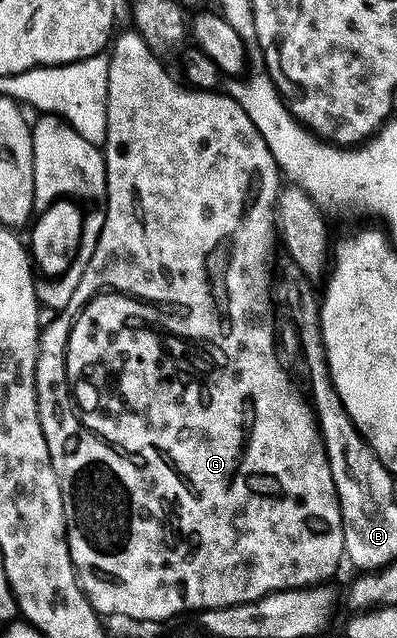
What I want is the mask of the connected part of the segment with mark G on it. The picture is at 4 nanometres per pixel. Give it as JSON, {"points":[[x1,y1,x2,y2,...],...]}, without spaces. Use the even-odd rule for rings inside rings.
{"points":[[132,28,126,30,126,34,118,33,112,39,111,49,107,54,109,130,105,133,103,147,107,176,103,203,105,211,103,228,99,232,95,252,91,260,87,260,87,268,83,276,79,276,79,288,71,292,71,300,67,300,65,307,56,311,52,315,53,319,49,323,46,321,41,327,37,340,35,388,43,436,51,452,51,464,59,480,59,492,63,496,65,539,69,542,73,571,77,574,77,585,98,615,118,614,121,618,157,622,160,618,173,618,184,610,193,610,192,612,214,610,259,600,263,596,274,594,276,590,295,590,324,583,336,572,337,565,340,562,342,564,345,550,340,500,336,496,335,483,331,476,325,441,321,438,317,415,314,413,310,399,297,391,296,384,289,379,288,372,281,367,281,362,277,359,277,356,279,357,278,335,275,333,275,327,273,328,273,314,269,311,269,269,271,271,274,269,273,249,276,246,278,249,279,246,277,195,283,189,283,175,277,168,275,156,271,156,271,148,267,148,267,140,259,136,259,128,255,128,251,116,247,116,245,109,232,96,225,92,219,94,216,89,190,88,176,78,177,83,165,71,164,64,157,62,158,55,150,50,141,35],[104,286,109,290,122,290,125,294,97,294,85,306,85,301],[180,302,185,302,187,306,211,306,209,302,231,302,231,328,227,330,225,336,223,332,215,332,219,336,215,344,219,350,223,350,219,354,231,356,231,368,191,368,191,362,185,356,187,336,177,334,177,322,169,322,169,309],[105,334,109,334,109,338,121,338,121,346,133,346,133,342,137,342,137,346,145,346,145,350,141,350,141,358,137,358,137,366,129,366,129,370,121,366,121,378,117,378,117,366,109,366,109,362,93,362,93,378,89,378,89,362,81,362,81,354,77,354,77,362,73,362,73,346,67,346,68,339,72,342,85,342,85,338,105,338],[67,376,75,376,77,398,81,398,81,406,85,409,85,419,89,421,89,426,93,426,93,430,101,430,105,438,116,440,123,448,123,457,117,458,117,454,109,454,109,450,105,450,101,442,93,442,93,438,89,438,89,434,85,434,85,430,77,426,77,418,73,418,73,410,69,410,69,398,65,398],[117,386,121,386,125,394,109,394,109,390,117,390]]}

